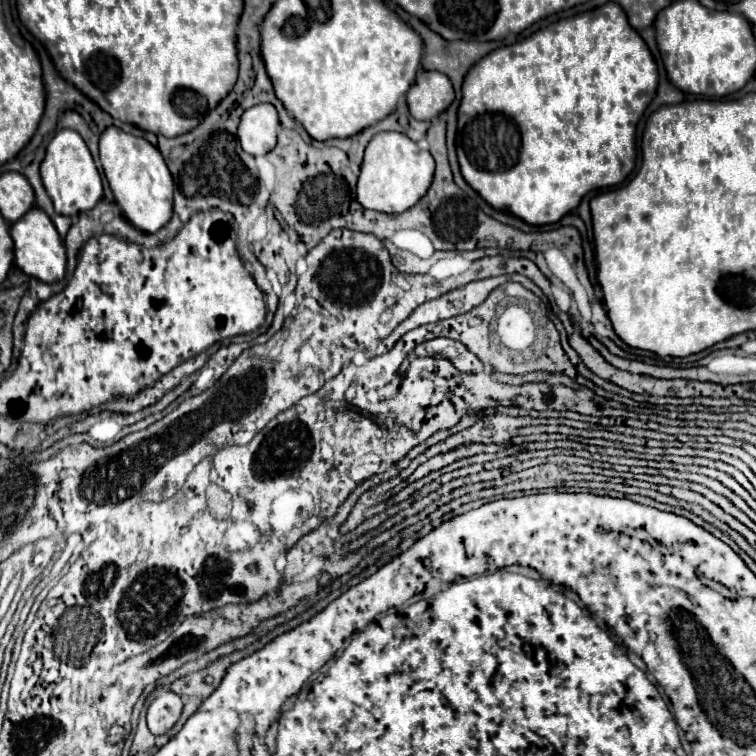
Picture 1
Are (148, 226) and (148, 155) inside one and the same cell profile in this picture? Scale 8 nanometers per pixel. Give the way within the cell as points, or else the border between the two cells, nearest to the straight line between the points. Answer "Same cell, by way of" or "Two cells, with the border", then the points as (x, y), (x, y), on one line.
Same cell, by way of (144, 195)

